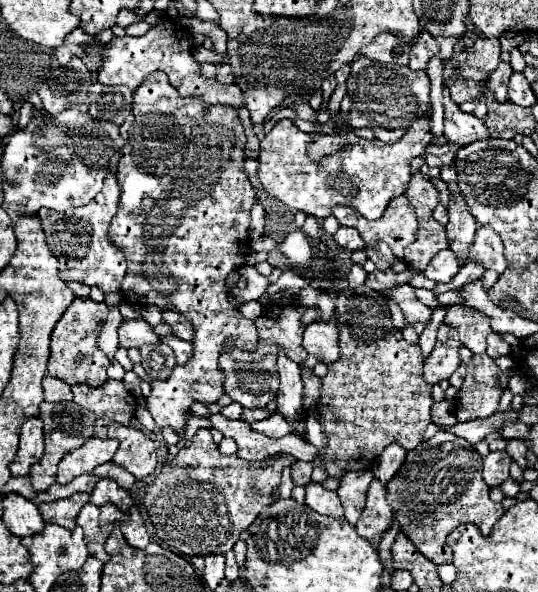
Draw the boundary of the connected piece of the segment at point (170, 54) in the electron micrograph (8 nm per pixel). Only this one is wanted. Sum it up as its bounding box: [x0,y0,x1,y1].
[98,18,244,108]

